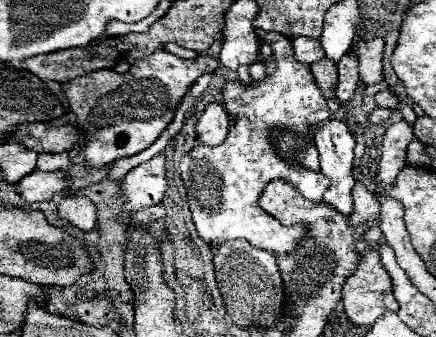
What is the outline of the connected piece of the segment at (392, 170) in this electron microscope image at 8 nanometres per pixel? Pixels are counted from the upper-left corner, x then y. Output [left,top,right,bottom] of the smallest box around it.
[376,120,414,188]

